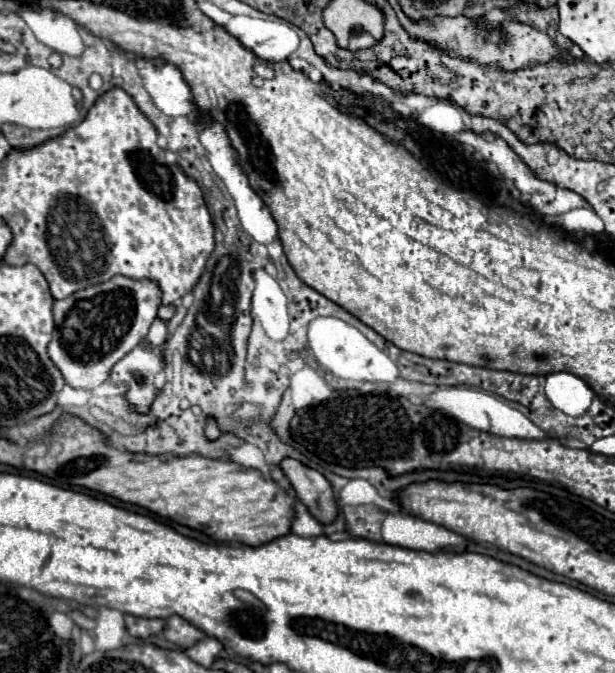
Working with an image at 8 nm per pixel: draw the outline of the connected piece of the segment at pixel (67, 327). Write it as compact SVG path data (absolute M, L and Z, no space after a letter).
M113 276L109 282L55 300L55 330L47 352L63 374L65 384L81 390L93 390L103 384L111 368L147 336L159 306L159 288L151 280L131 280L127 276Z

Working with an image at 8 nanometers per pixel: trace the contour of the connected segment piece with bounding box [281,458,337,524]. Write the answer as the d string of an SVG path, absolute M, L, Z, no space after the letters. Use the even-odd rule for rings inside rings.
M285 458L281 462L281 468L289 478L291 486L295 488L297 498L307 506L309 514L323 524L333 522L337 514L337 502L331 484L325 480L325 476L317 470L305 468L303 464L291 458Z

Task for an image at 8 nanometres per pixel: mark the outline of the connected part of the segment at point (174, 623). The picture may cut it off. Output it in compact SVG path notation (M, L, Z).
M171 616L171 618L167 618L167 626L163 630L163 636L169 642L173 642L179 648L185 650L191 644L195 644L197 640L201 640L205 636L205 632L199 630L199 628L195 628L193 624L189 624L187 620L183 620L181 616Z

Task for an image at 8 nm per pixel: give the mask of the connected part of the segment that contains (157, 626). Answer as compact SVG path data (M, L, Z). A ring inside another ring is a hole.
M127 614L125 616L125 624L127 624L127 632L131 636L149 638L149 636L153 636L153 634L163 630L165 620L159 620L159 618L155 618L155 620L151 620L151 618L135 618L135 616Z

